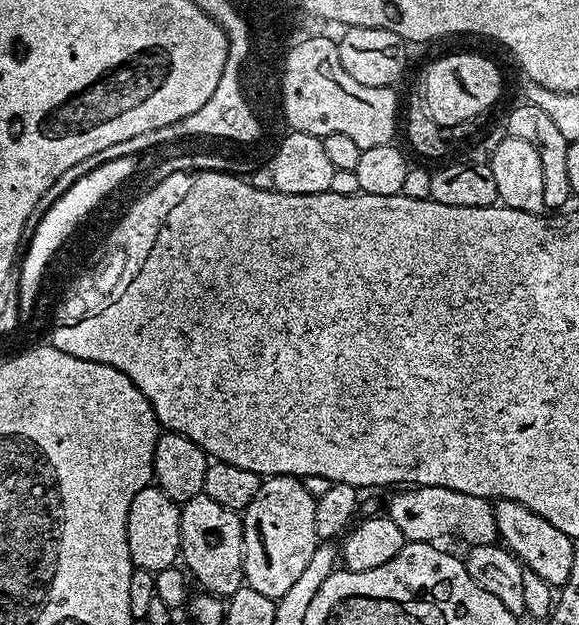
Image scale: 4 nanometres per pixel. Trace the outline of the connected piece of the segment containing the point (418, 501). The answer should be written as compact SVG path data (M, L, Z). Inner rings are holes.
M444 486L403 488L392 494L395 495L388 500L385 514L401 528L406 541L434 543L439 540L435 538L447 538L450 534L467 542L468 547L496 541L495 507L486 498L469 496Z

